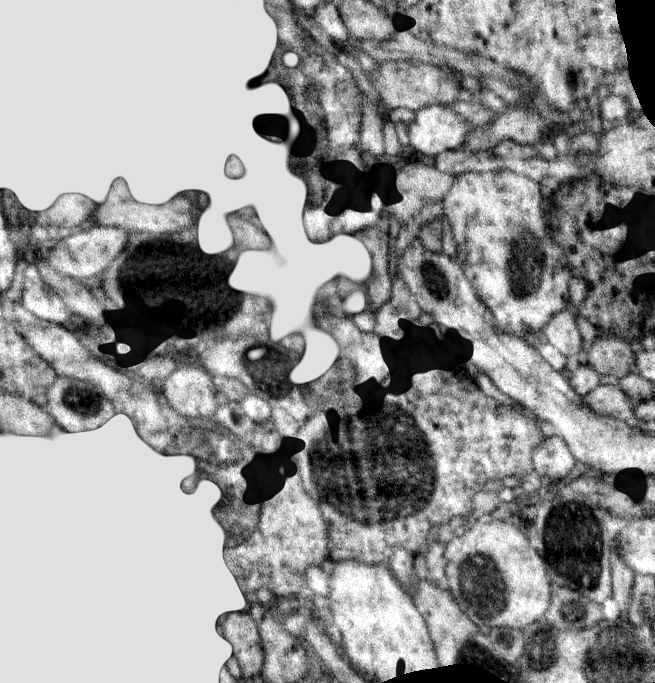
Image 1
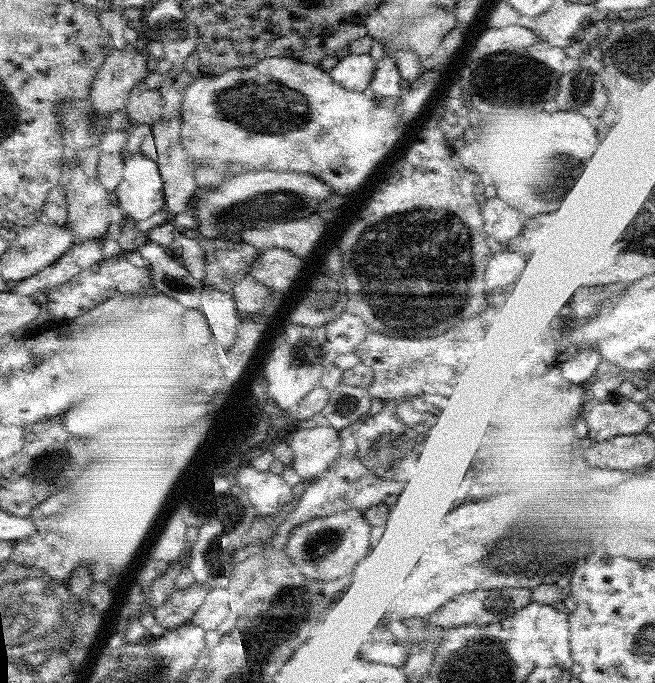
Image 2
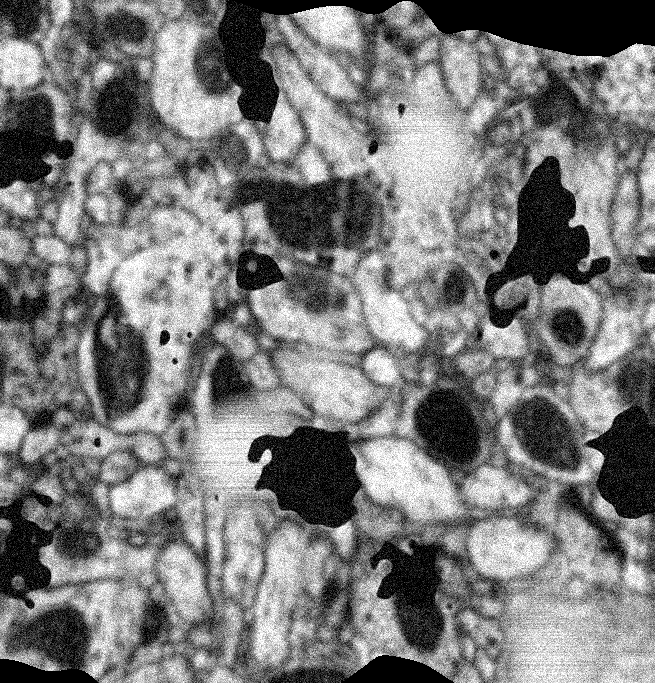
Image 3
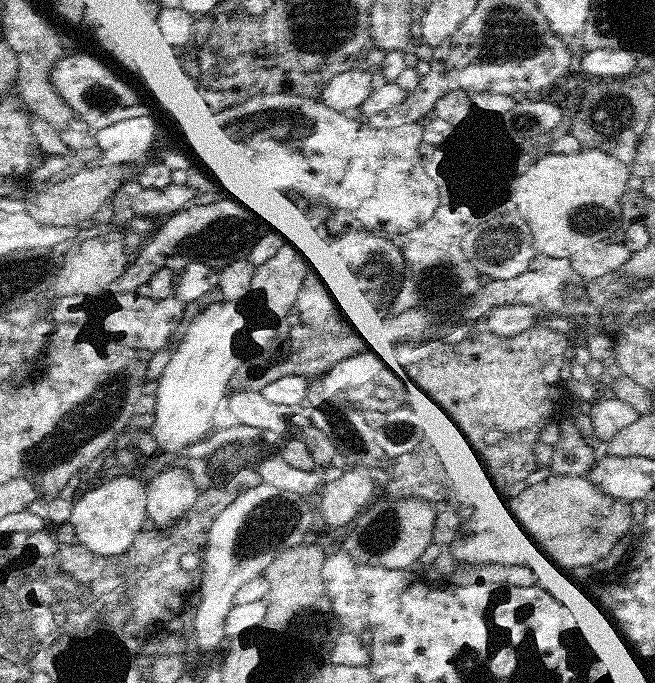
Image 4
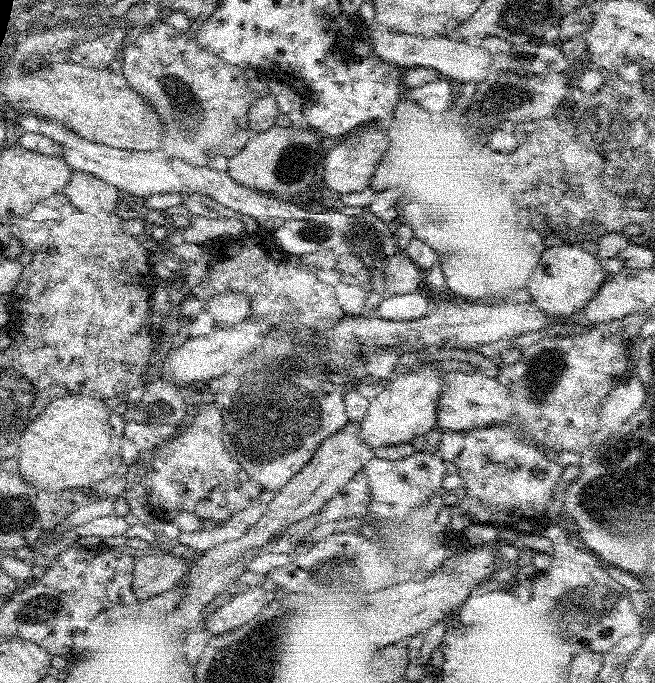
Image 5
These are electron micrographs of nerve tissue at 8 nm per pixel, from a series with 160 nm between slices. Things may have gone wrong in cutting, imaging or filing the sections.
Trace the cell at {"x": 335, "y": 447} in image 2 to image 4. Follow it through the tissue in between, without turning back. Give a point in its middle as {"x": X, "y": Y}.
{"x": 341, "y": 502}

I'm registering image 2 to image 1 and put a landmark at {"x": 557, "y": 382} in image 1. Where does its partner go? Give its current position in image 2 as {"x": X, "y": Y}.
{"x": 402, "y": 102}

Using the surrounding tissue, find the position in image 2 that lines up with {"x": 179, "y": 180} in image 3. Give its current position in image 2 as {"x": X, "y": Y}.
{"x": 440, "y": 150}

